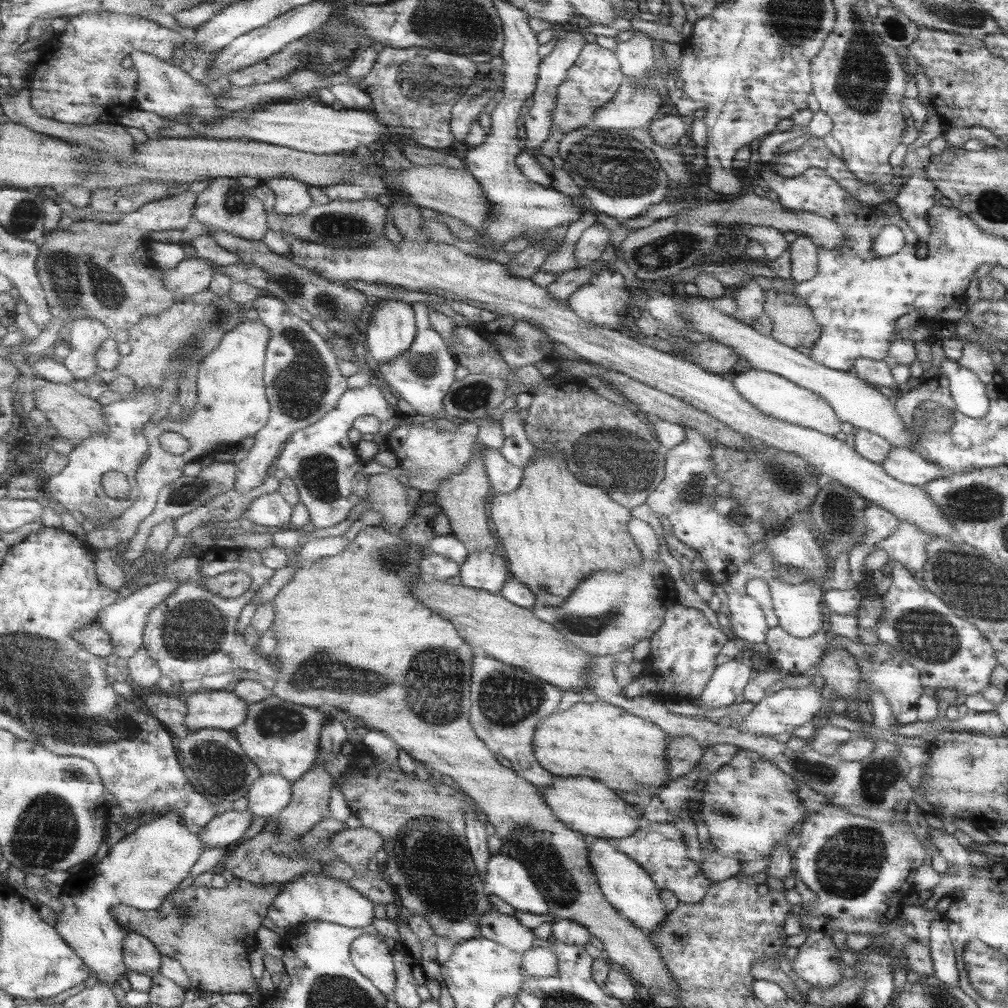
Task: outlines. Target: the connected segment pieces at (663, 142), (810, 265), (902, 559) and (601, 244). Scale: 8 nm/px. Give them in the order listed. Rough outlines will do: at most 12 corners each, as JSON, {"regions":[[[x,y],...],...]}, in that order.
{"regions":[[[663,112],[649,132],[673,150],[691,132],[691,120]],[[809,238],[789,244],[791,282],[817,276],[817,246]],[[899,520],[897,530],[875,544],[889,562],[913,576],[925,564],[925,534]],[[595,222],[581,234],[575,258],[579,266],[595,264],[609,244],[611,232]]]}

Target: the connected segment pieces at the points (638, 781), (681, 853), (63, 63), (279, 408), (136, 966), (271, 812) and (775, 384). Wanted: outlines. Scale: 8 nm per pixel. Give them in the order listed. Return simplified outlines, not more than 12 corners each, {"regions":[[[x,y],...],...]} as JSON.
{"regions":[[[587,700],[539,722],[553,776],[615,790],[671,782],[667,734]],[[649,824],[607,838],[681,904],[707,900],[713,884],[687,856],[677,826]],[[83,14],[29,66],[33,108],[117,124],[139,76],[187,40],[153,18]],[[271,294],[271,420],[237,464],[235,490],[265,484],[287,440],[347,396],[331,344]],[[127,936],[127,970],[155,978],[163,954],[149,938]],[[263,776],[251,786],[249,810],[279,818],[293,800],[293,782]],[[759,370],[731,378],[761,414],[823,436],[841,422],[815,392]]]}

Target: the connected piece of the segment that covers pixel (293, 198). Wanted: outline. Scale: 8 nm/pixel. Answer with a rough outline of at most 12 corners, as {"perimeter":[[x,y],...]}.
{"perimeter":[[271,178],[275,214],[311,210],[309,184],[295,178]]}

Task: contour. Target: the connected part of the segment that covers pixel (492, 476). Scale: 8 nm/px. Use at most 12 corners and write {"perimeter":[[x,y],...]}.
{"perimeter":[[485,450],[493,496],[509,496],[523,484],[525,470],[503,452]]}

